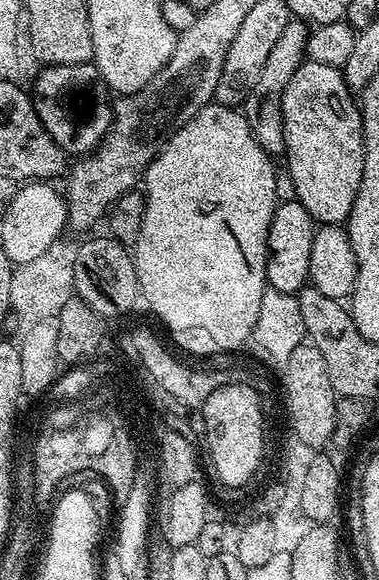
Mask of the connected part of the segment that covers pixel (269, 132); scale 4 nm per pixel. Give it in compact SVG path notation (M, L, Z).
M291 19L288 26L284 26L284 34L272 46L272 54L264 61L264 70L260 70L260 79L256 86L252 86L252 94L248 94L244 105L246 121L250 123L252 134L256 142L271 158L278 158L286 151L284 142L284 122L282 121L282 92L288 86L292 74L304 63L306 53L306 38L308 28L303 21Z

